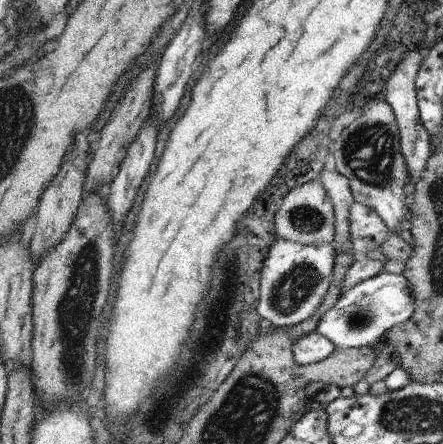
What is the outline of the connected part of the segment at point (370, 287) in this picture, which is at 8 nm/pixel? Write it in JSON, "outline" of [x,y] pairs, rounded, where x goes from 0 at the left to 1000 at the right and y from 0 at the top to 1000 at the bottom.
{"outline":[[[858,613],[795,644],[767,664],[761,682],[722,716],[711,750],[740,761],[765,784],[822,784],[858,768],[887,734],[916,725],[939,691],[928,637],[907,617]]]}

